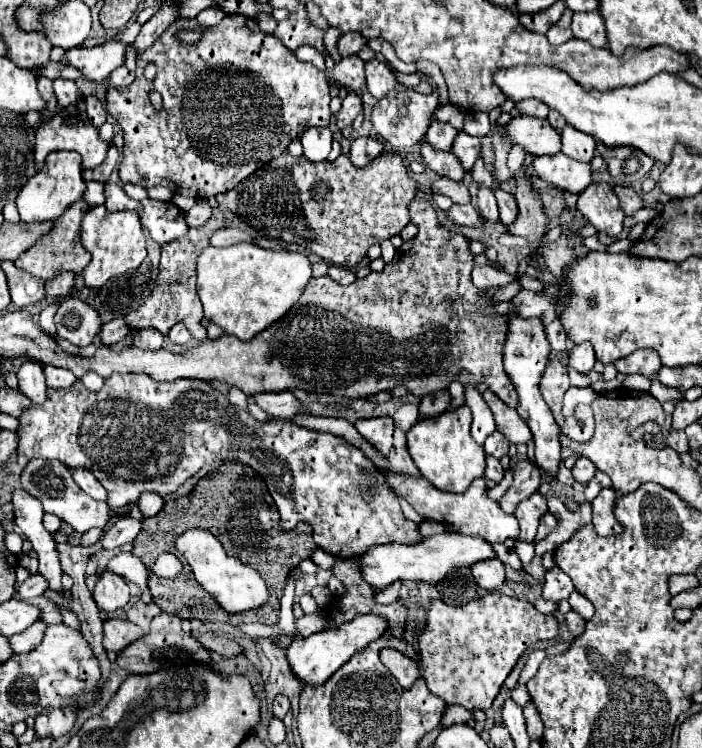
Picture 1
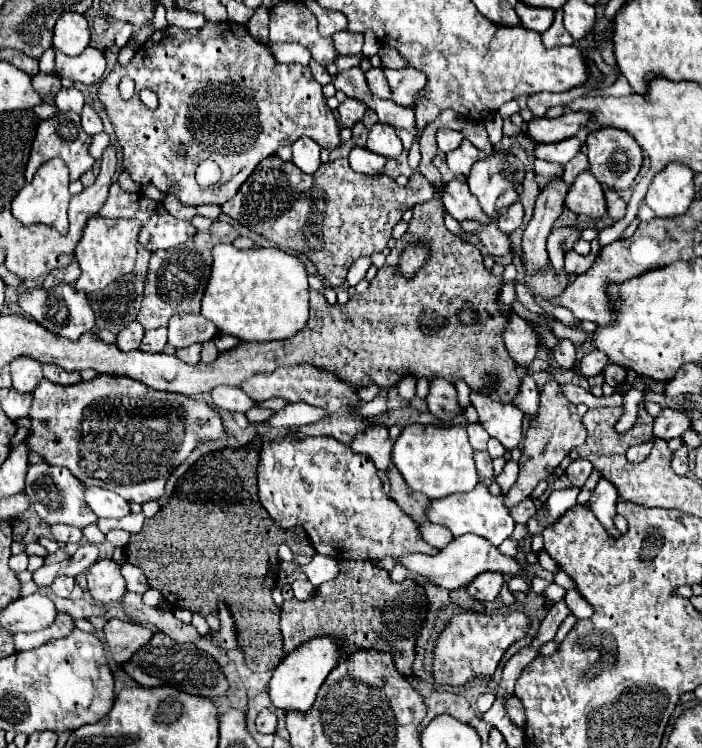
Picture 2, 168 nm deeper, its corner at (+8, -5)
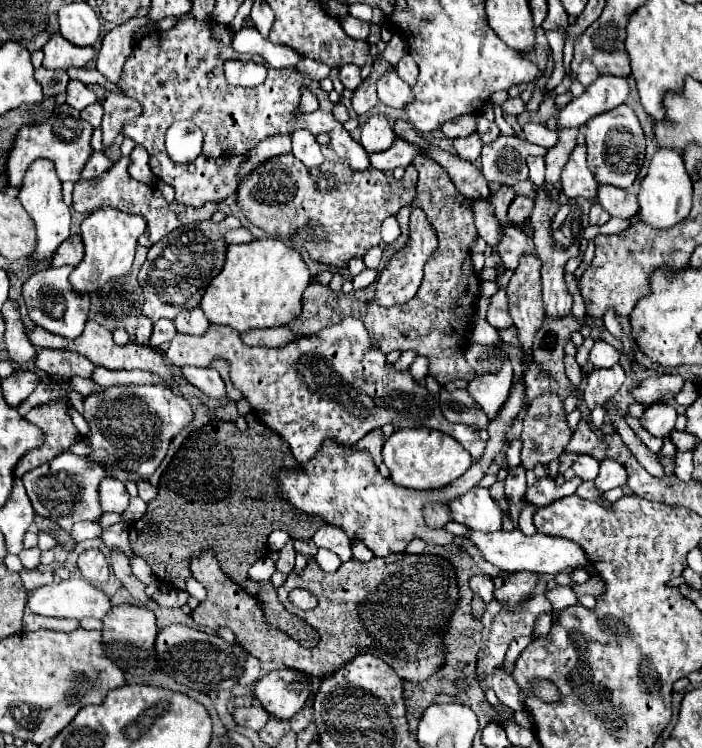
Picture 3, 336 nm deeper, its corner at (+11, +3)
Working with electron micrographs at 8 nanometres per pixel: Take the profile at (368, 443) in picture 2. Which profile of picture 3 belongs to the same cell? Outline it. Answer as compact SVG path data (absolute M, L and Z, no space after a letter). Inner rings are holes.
M376 429L376 431L370 431L368 435L364 435L364 439L360 439L360 443L356 443L354 447L370 451L370 455L374 457L374 463L382 465L382 445L384 445L384 441L386 441L386 437L384 437L382 429Z

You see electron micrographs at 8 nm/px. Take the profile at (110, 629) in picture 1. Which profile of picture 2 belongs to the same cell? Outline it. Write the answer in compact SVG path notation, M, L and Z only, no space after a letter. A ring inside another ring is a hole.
M109 619L105 625L105 637L113 663L127 663L135 655L135 651L139 651L139 647L143 647L151 639L151 635L153 631L143 625L121 619Z

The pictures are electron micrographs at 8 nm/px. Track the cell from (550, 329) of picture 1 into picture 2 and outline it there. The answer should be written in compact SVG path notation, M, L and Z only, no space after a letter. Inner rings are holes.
M563 339L555 349L553 349L553 359L557 361L557 365L559 365L559 369L563 369L563 371L569 371L569 369L573 369L573 365L575 365L575 347L573 347L573 343L569 341L569 339Z

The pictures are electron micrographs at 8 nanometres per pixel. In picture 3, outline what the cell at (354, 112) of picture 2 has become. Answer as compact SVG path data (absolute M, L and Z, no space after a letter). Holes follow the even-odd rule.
M376 61L374 63L374 71L364 79L364 83L354 91L352 95L352 109L356 111L356 115L364 115L368 113L376 103L378 103L378 97L376 97L376 79L388 71L392 65L386 63L386 61Z

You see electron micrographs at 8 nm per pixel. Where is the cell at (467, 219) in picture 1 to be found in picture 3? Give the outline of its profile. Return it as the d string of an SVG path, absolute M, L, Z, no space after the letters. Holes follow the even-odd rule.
M502 225L502 237L500 243L494 247L506 269L516 269L516 263L520 259L520 255L524 255L524 251L534 251L534 243L532 237L524 233L524 229L520 229L518 225Z

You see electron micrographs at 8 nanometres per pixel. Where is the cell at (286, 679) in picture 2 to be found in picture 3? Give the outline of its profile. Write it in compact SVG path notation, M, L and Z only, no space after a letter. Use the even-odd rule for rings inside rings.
M280 669L266 673L254 687L254 695L262 703L262 707L280 719L292 719L300 709L304 709L310 687L308 679L298 669Z

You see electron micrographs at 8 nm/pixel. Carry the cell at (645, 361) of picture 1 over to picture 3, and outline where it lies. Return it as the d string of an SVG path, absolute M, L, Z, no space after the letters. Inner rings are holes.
M614 365L610 369L594 369L588 377L588 385L584 391L584 401L588 409L594 409L598 403L606 403L616 395L620 385L624 383L624 369L622 365Z

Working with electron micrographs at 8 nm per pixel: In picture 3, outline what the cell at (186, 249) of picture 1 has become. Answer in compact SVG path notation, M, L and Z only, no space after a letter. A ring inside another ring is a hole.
M226 215L220 223L202 221L180 227L172 231L168 239L152 245L152 249L148 251L148 259L138 273L138 283L144 289L142 315L146 315L150 321L158 321L162 317L174 319L180 311L198 307L206 285L220 273L220 267L224 265L224 233L238 227L242 227L240 219L234 215Z

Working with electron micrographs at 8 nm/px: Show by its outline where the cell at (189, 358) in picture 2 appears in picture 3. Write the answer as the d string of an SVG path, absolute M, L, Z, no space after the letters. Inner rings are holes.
M348 317L340 325L332 325L322 329L318 335L292 341L284 347L246 347L240 341L238 331L226 325L210 325L210 329L200 337L190 335L176 335L170 341L170 347L166 349L166 357L172 365L184 367L208 367L214 357L222 357L230 363L230 379L232 383L244 393L244 397L252 403L254 413L258 419L262 419L272 431L276 431L292 449L296 461L304 463L312 459L312 455L318 451L320 443L328 437L336 439L344 447L353 447L366 433L370 433L376 427L382 427L386 423L392 423L396 429L400 427L430 427L448 433L456 441L460 441L466 451L470 451L472 459L478 461L484 453L486 443L480 439L478 433L474 433L472 427L450 423L444 419L438 399L428 393L428 389L414 381L408 371L394 371L390 365L384 363L384 353L380 353L376 347L370 345L366 327L354 319Z

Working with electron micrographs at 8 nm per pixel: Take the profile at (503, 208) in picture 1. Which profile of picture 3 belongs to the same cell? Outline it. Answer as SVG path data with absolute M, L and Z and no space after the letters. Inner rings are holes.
M518 195L518 197L510 203L510 207L508 207L508 219L510 219L512 223L516 223L516 225L524 225L524 223L528 221L532 209L534 209L534 199L524 197L524 195Z

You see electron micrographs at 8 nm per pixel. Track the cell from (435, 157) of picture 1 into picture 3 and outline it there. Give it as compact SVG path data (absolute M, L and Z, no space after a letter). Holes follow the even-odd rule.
M344 65L340 69L340 79L342 79L342 85L350 91L358 89L362 85L362 75L360 75L360 67L354 67L354 65Z

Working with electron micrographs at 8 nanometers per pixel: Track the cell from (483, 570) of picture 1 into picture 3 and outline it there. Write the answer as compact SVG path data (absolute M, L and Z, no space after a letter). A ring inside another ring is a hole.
M480 573L480 575L474 575L470 579L470 589L474 593L478 593L484 599L484 603L490 603L492 595L494 595L494 581L492 581L492 577Z

